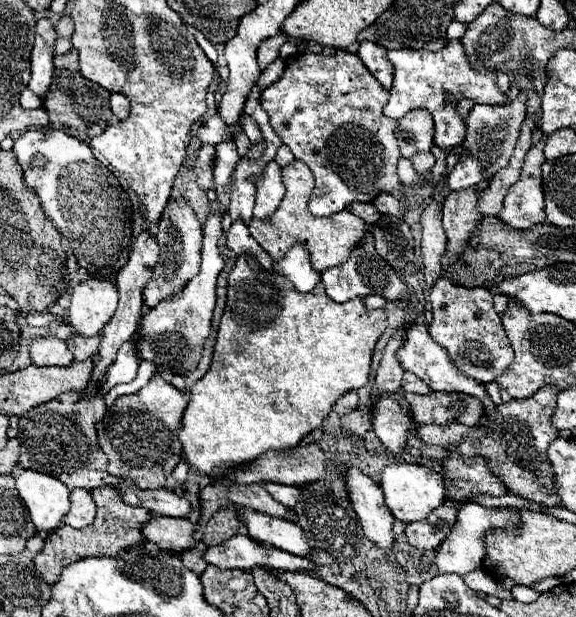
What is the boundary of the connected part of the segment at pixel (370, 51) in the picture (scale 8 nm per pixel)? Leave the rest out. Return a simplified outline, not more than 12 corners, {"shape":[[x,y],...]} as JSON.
{"shape":[[361,42],[359,58],[389,90],[393,68],[385,48]]}

